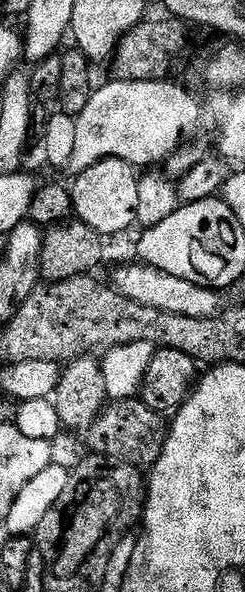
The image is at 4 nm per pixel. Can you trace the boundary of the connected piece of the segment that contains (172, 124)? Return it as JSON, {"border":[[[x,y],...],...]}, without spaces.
{"border":[[[113,79],[107,80],[107,85],[102,85],[93,90],[88,99],[88,107],[84,107],[84,111],[80,111],[76,115],[76,145],[73,148],[72,157],[70,164],[68,166],[69,172],[71,174],[77,175],[82,173],[86,168],[92,167],[93,164],[98,164],[102,160],[106,160],[109,157],[112,159],[127,161],[130,165],[135,167],[141,167],[141,165],[150,165],[146,167],[154,167],[157,161],[162,161],[162,163],[167,162],[175,153],[178,152],[180,146],[183,144],[182,136],[185,133],[190,133],[198,125],[198,120],[202,117],[202,105],[189,93],[186,89],[181,89],[178,85],[170,85],[169,80],[165,81],[116,81]]]}

